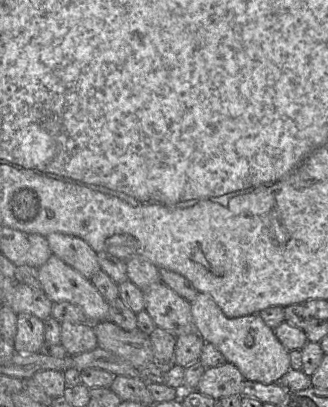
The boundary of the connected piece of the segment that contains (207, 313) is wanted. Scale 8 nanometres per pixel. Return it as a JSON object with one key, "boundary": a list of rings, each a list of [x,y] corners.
{"boundary":[[[202,292],[189,302],[196,332],[206,343],[213,344],[226,362],[237,367],[245,380],[262,384],[278,383],[291,369],[289,351],[279,342],[274,329],[266,325],[258,314],[229,318],[210,295]]]}

